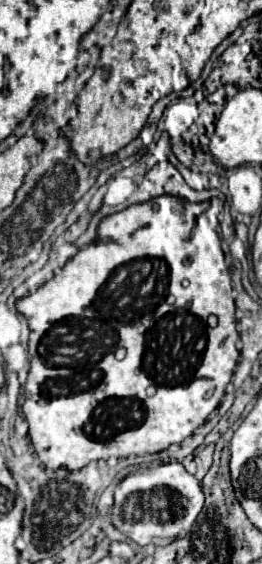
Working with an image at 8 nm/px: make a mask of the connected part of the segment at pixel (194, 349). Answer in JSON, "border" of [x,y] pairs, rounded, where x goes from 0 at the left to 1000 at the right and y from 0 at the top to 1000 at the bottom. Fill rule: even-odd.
{"border":[[[611,346],[557,360],[496,363],[473,374],[427,378],[397,385],[374,399],[366,424],[305,441],[244,473],[229,484],[214,484],[183,502],[168,502],[137,520],[84,527],[61,534],[69,555],[84,555],[107,566],[115,576],[115,629],[122,647],[115,661],[92,683],[92,739],[115,754],[115,778],[130,789],[137,807],[183,832],[229,832],[252,828],[267,835],[313,832],[344,817],[374,814],[420,814],[420,810],[489,810],[489,807],[557,807],[557,803],[603,803],[641,796],[664,785],[702,782],[740,761],[756,761],[794,736],[832,722],[863,683],[885,672],[893,651],[908,644],[908,587],[901,587],[901,562],[893,562],[893,530],[885,530],[885,498],[878,480],[855,463],[855,445],[840,438],[832,420],[832,378],[847,374],[847,356],[832,349],[779,356],[779,360],[725,360],[695,356],[687,349],[656,346]],[[740,392],[733,417],[725,417],[725,395]],[[695,498],[718,498],[718,509],[695,505]],[[794,559],[832,559],[832,576],[794,580],[786,566]],[[435,615],[473,615],[489,626],[466,640],[443,640]]]}

